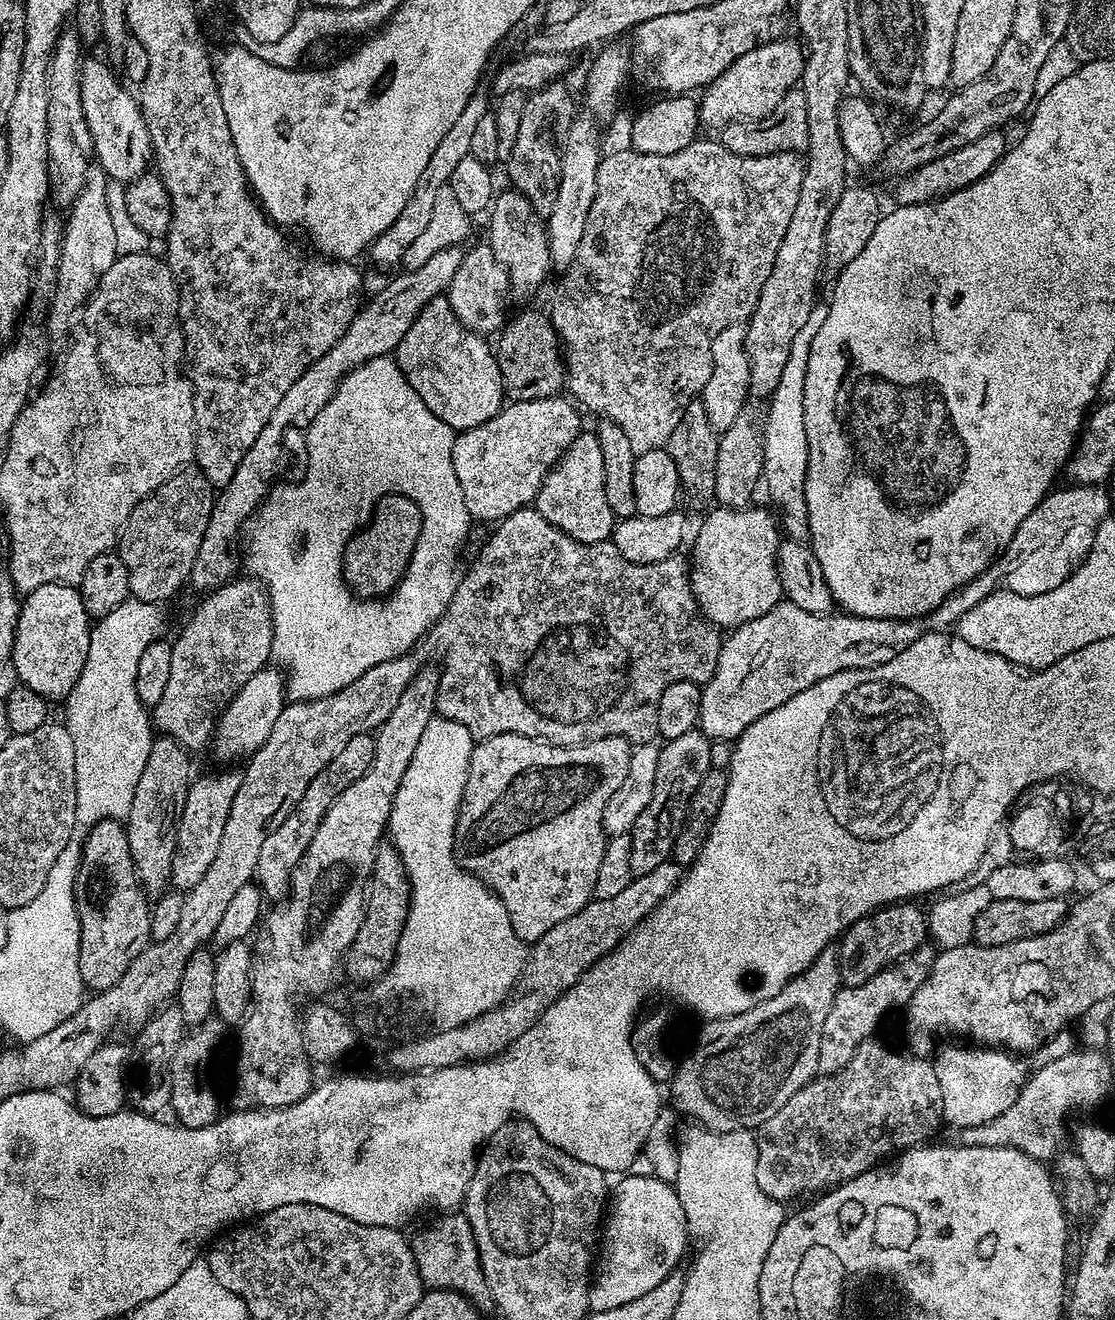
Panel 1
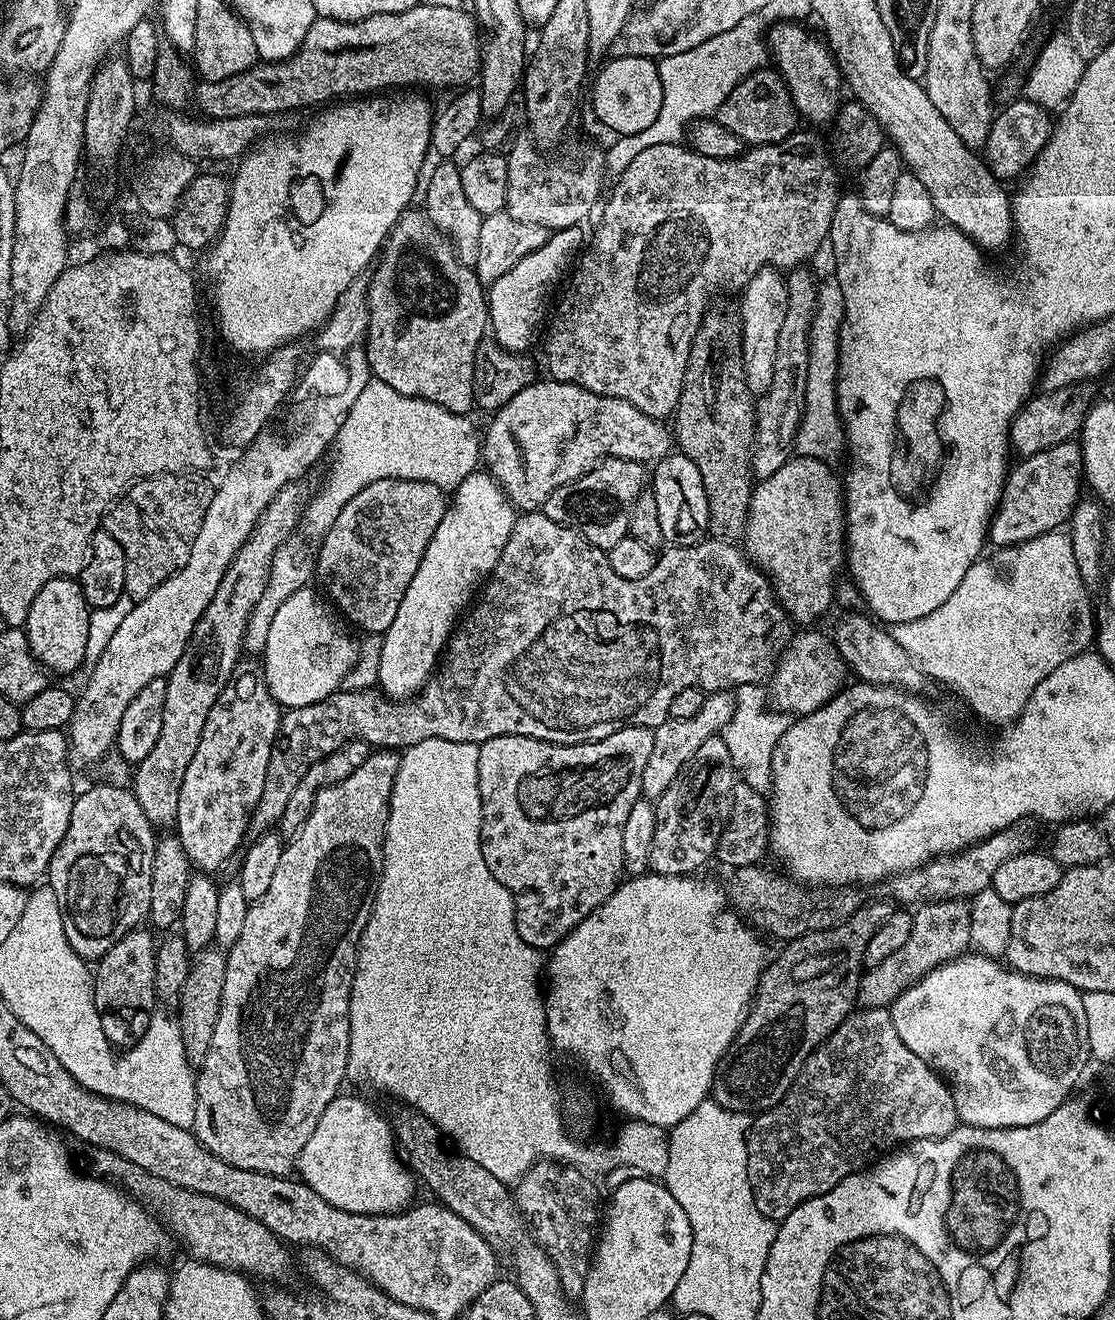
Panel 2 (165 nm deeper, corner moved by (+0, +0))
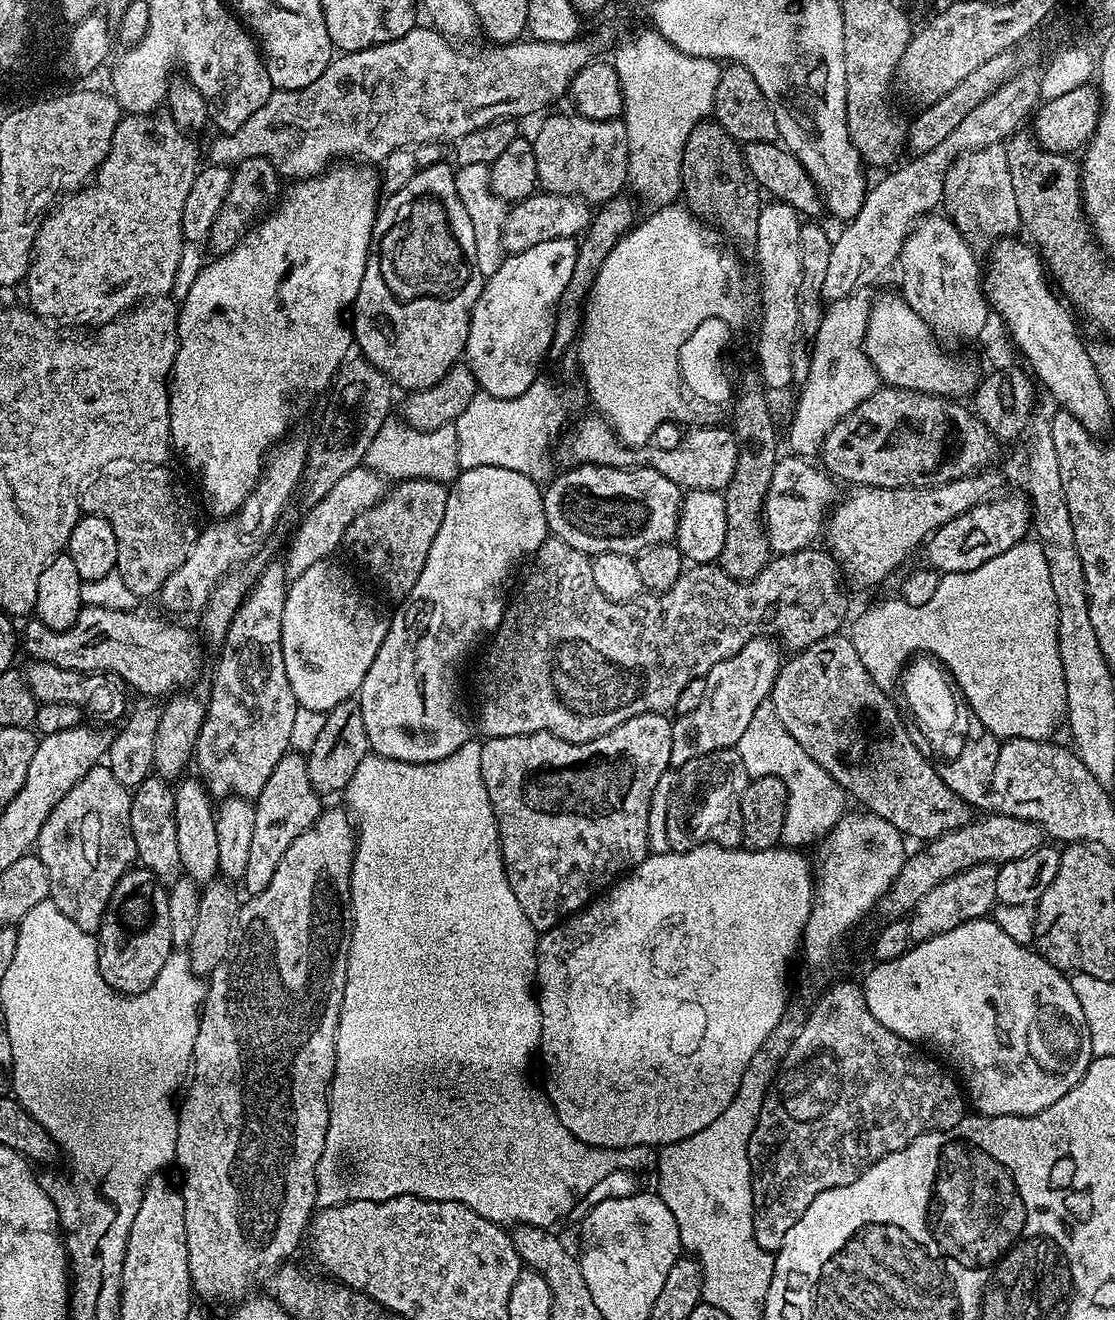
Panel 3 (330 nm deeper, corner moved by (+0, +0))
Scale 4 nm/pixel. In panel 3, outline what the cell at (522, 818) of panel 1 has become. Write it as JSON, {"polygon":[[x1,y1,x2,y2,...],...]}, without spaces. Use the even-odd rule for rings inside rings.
{"polygon":[[662,712,638,714,610,730,610,734,585,744,571,744,549,732,494,736,481,743,482,782,486,782,496,815,506,878,537,932,579,912,597,893,650,855,646,818,654,786,672,764,671,745,672,720]]}

